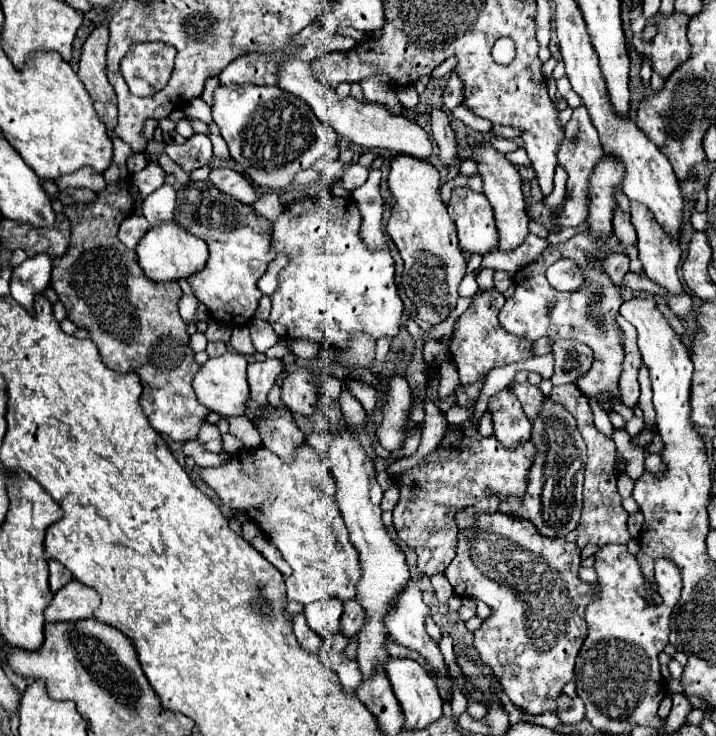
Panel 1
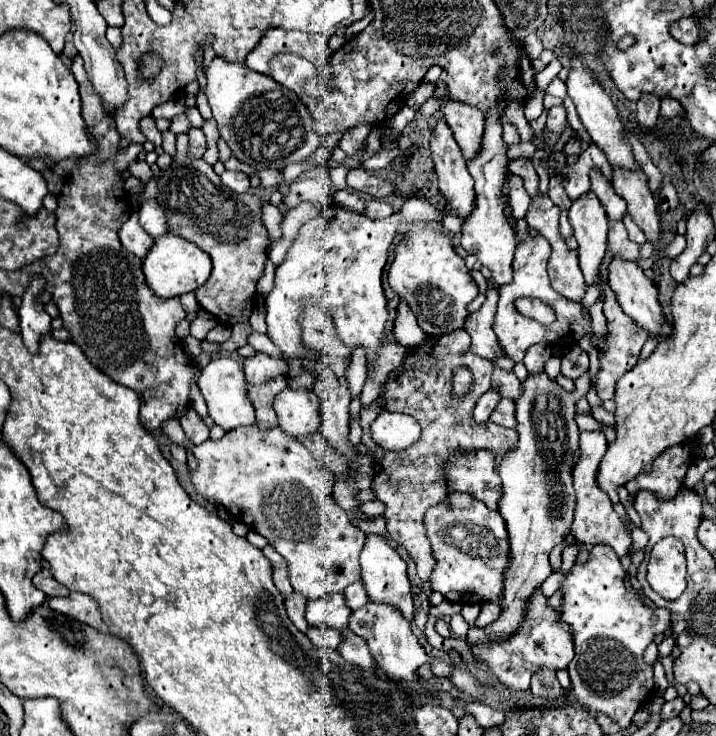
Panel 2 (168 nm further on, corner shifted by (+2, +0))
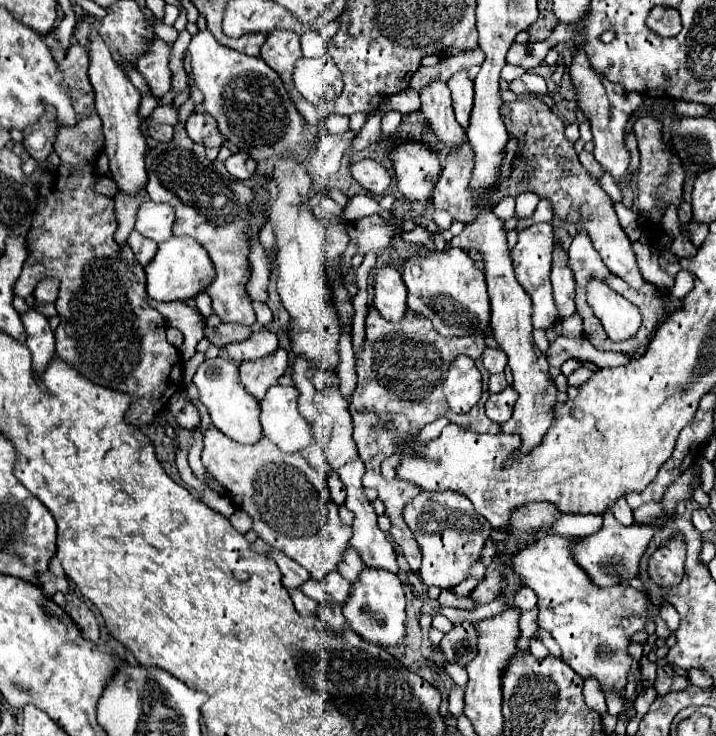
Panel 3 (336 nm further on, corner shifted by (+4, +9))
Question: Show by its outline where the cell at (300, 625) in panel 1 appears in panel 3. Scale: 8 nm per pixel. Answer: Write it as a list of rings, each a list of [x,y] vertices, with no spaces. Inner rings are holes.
[[[273,551],[273,553],[267,553],[271,559],[275,559],[281,575],[283,575],[283,587],[287,591],[291,589],[299,589],[307,579],[309,579],[309,573],[295,561],[291,561],[285,553],[281,551]]]

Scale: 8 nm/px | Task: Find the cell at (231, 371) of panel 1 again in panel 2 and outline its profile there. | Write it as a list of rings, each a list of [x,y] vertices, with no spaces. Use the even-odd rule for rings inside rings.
[[[219,356],[215,360],[211,360],[199,374],[199,390],[207,402],[209,408],[209,416],[215,420],[217,426],[221,426],[223,430],[233,430],[237,426],[249,426],[255,424],[255,410],[253,404],[249,402],[249,398],[245,396],[245,372],[243,368],[229,356]]]

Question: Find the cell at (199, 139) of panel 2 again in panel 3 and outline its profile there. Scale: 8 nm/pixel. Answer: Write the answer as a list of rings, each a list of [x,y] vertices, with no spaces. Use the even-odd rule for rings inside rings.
[[[195,111],[189,121],[187,121],[187,133],[191,137],[191,141],[195,143],[203,143],[207,147],[221,147],[223,137],[217,129],[215,119],[211,119],[211,115],[203,115],[199,111]]]

